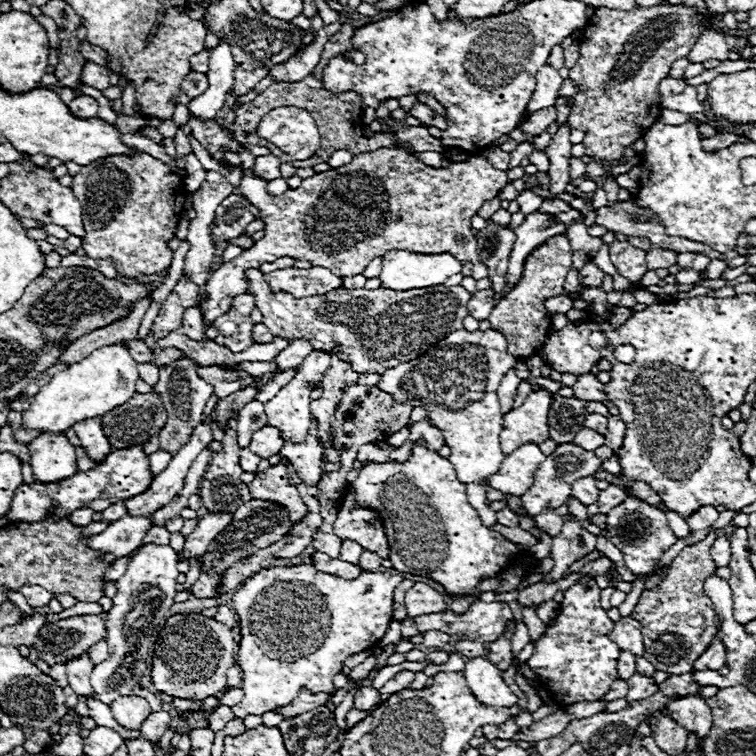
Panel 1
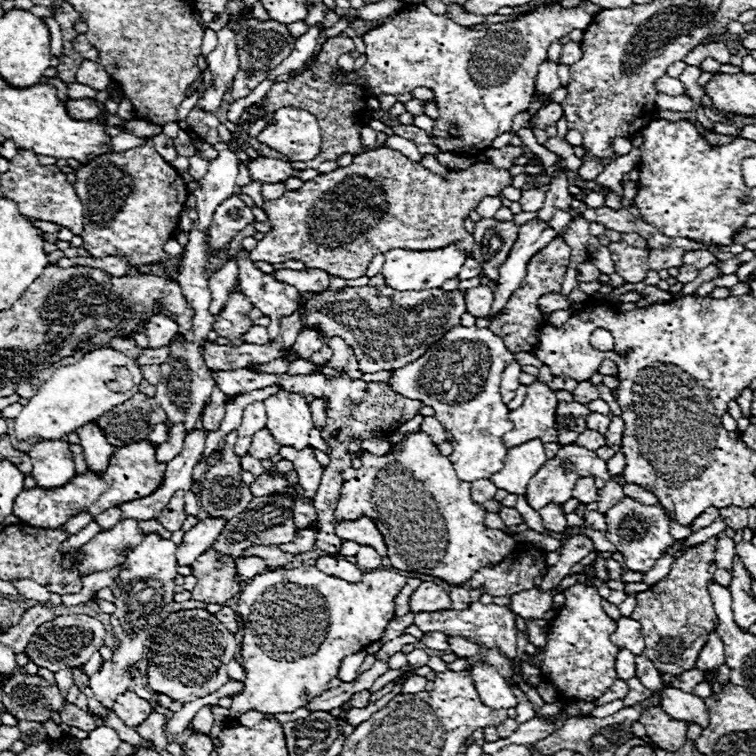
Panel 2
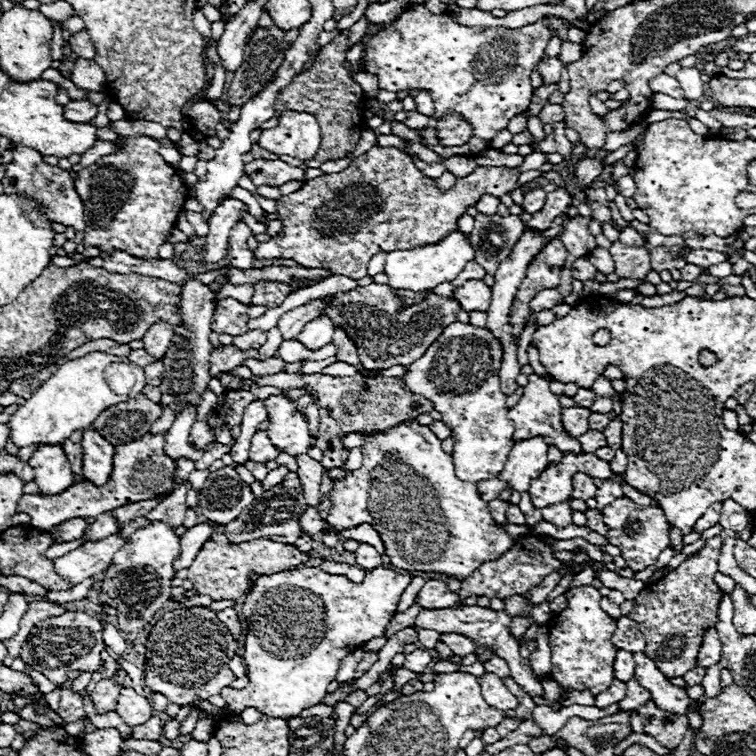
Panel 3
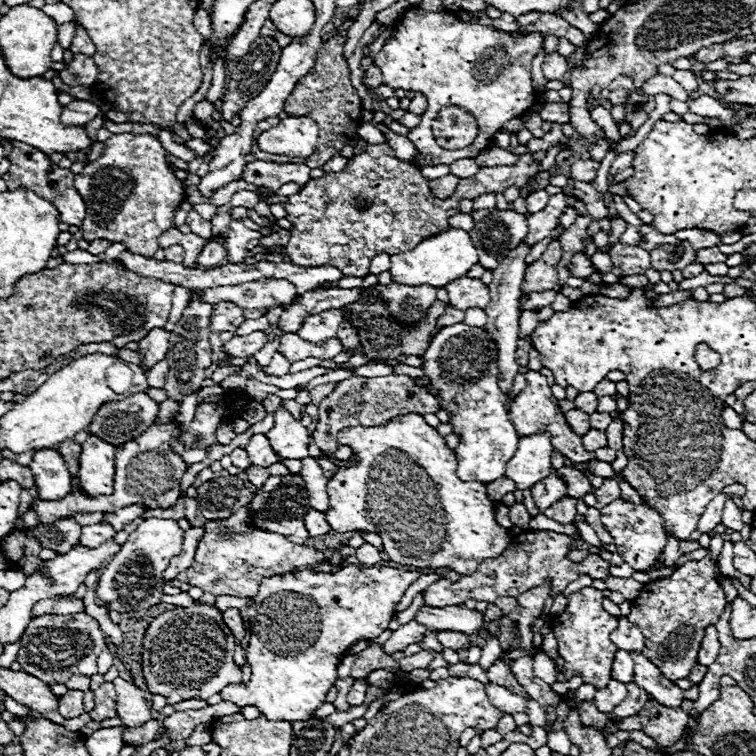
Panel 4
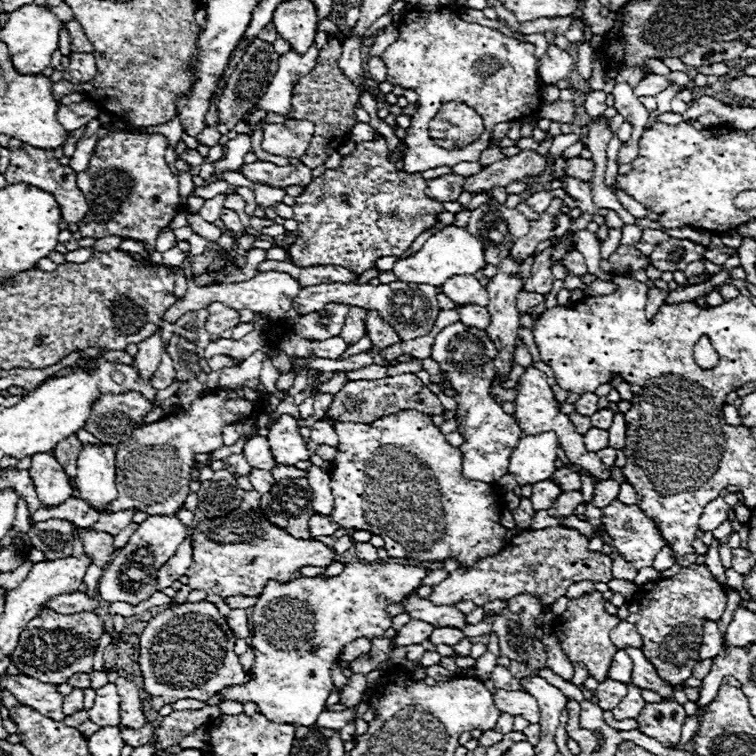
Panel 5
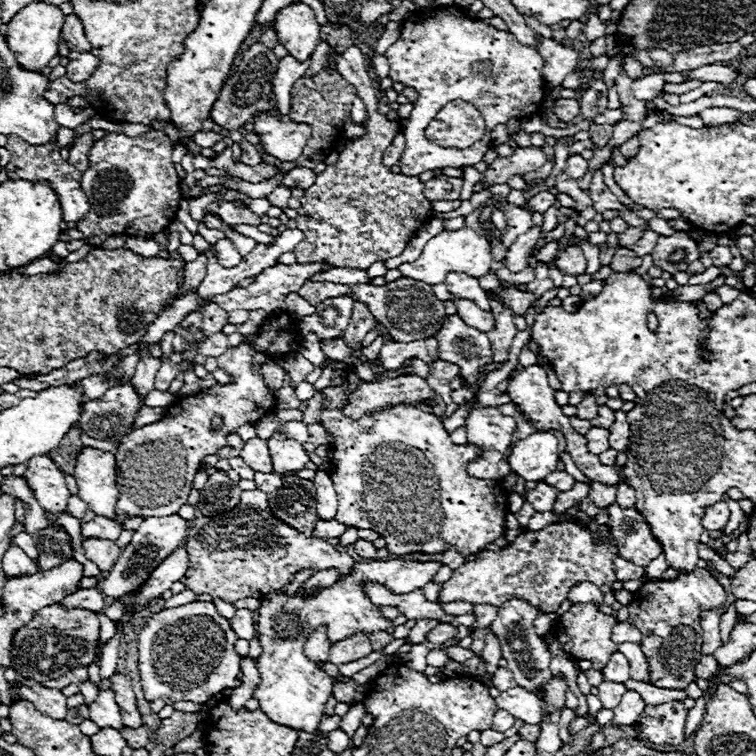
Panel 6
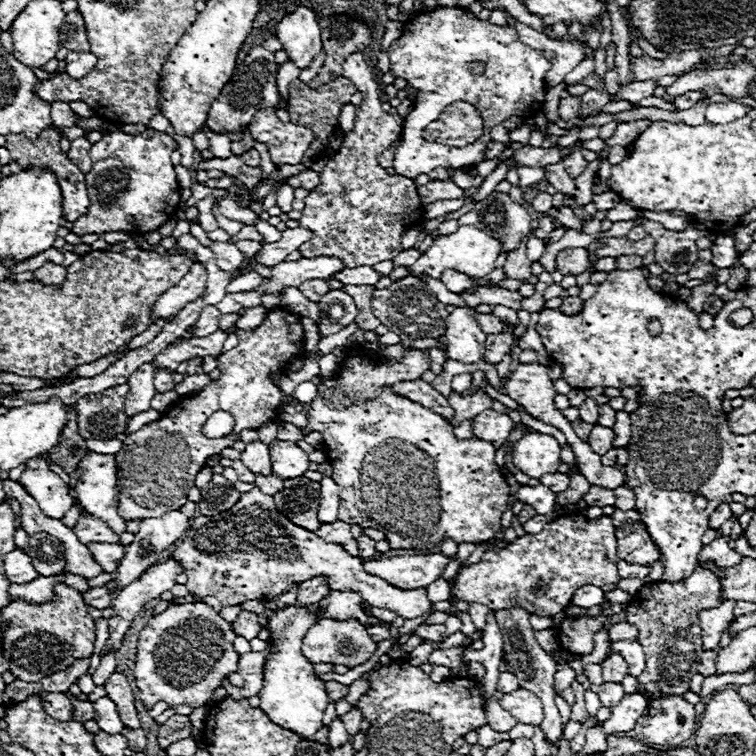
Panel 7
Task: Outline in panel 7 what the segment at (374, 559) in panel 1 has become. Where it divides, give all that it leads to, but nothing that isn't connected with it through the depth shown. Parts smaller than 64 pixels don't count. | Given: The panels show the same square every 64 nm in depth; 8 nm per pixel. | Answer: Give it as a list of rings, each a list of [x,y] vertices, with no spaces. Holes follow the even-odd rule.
[[[362,534],[362,536],[358,536],[358,540],[356,540],[356,542],[358,542],[358,554],[360,554],[360,558],[362,558],[362,560],[370,560],[370,558],[374,558],[374,556],[378,554],[378,552],[376,552],[376,548],[374,548],[374,544],[376,544],[376,542],[374,542],[374,540],[370,540],[368,536],[364,536],[364,534]]]

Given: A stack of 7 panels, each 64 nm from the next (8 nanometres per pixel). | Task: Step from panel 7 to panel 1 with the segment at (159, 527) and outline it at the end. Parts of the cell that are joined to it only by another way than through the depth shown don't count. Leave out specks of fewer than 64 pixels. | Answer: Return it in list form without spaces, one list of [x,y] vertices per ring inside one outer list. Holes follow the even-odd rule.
[[[146,544],[140,548],[136,556],[132,556],[128,570],[124,576],[116,580],[116,596],[112,610],[106,614],[108,628],[108,660],[94,666],[90,676],[92,688],[100,702],[112,704],[120,694],[126,696],[132,692],[140,680],[152,670],[152,648],[156,646],[160,628],[164,628],[164,620],[168,618],[168,610],[174,604],[176,596],[176,576],[178,554],[170,548],[170,544]]]

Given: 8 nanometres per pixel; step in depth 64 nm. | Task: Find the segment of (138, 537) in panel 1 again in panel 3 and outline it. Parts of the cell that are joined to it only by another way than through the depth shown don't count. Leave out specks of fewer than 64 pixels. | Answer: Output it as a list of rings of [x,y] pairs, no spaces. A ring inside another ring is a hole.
[[[118,528],[118,532],[114,532],[112,536],[106,536],[104,540],[86,542],[78,550],[72,550],[56,558],[54,560],[56,572],[74,584],[86,578],[102,576],[106,568],[112,566],[114,554],[124,546],[126,538],[120,536],[120,530],[122,528]]]

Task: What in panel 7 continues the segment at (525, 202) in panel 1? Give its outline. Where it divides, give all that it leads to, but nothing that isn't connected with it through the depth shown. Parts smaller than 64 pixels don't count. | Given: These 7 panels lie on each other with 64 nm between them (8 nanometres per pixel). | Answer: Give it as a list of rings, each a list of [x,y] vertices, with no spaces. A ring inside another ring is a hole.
[[[540,192],[530,204],[536,212],[548,212],[552,208],[552,196],[548,192]]]

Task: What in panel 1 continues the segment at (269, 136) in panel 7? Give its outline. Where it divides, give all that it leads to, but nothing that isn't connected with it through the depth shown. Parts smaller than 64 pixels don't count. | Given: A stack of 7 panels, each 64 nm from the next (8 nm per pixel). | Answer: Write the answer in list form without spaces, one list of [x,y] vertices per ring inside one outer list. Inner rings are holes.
[[[280,106],[272,112],[268,112],[260,124],[258,124],[258,134],[266,140],[270,140],[272,144],[276,144],[278,148],[282,148],[284,152],[288,152],[294,160],[306,160],[310,158],[318,144],[320,144],[320,136],[318,136],[318,128],[316,128],[316,122],[312,120],[312,116],[302,110],[302,108],[296,108],[296,106]]]

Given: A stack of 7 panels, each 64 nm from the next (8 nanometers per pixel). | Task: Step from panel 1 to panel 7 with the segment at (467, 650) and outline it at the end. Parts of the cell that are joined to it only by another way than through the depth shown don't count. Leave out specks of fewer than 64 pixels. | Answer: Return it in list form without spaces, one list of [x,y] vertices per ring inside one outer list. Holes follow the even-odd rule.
[[[420,624],[414,634],[418,634],[422,640],[428,640],[428,642],[442,642],[444,632],[446,632],[444,624],[436,624],[436,626],[424,626],[424,624]]]

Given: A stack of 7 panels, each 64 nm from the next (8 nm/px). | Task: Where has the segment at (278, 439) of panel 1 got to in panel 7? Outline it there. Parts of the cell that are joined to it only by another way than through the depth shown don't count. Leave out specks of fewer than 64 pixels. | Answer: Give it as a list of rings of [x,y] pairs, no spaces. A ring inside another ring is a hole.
[[[254,440],[254,442],[246,444],[246,450],[242,452],[240,460],[254,474],[272,474],[270,448],[264,442],[260,442],[260,440]]]

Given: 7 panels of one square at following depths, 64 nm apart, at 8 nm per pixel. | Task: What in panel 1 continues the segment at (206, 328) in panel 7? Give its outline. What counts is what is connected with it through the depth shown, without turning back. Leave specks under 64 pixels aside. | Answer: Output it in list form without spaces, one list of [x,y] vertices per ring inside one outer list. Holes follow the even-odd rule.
[[[240,294],[234,298],[232,308],[220,316],[220,320],[214,322],[214,328],[226,338],[226,348],[230,352],[244,352],[244,348],[256,344],[252,340],[252,328],[254,322],[250,318],[250,312],[254,308],[254,298],[250,294]]]

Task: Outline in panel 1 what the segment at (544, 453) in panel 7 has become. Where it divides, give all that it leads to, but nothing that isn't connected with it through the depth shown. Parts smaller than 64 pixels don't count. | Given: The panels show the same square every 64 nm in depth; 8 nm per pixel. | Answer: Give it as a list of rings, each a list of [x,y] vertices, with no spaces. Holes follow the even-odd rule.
[[[524,444],[504,458],[500,470],[488,476],[488,482],[502,494],[522,496],[534,484],[536,470],[540,462],[544,462],[544,458],[546,456],[540,452],[538,444]]]

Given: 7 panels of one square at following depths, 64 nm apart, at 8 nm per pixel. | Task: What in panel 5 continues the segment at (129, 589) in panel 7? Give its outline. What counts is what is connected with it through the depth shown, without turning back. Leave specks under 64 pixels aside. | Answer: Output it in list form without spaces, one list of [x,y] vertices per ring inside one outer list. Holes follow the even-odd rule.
[[[188,536],[188,540],[184,540],[184,544],[180,544],[176,556],[172,556],[172,560],[168,560],[168,564],[164,564],[158,572],[158,590],[172,586],[174,580],[178,580],[182,574],[186,574],[186,570],[192,564],[192,538]]]

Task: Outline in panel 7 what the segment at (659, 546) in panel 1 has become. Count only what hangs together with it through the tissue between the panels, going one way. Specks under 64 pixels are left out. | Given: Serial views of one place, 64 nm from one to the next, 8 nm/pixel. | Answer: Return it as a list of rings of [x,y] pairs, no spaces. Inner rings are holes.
[[[614,508],[612,524],[616,528],[618,558],[620,560],[646,566],[662,556],[636,510],[624,512],[624,510]]]

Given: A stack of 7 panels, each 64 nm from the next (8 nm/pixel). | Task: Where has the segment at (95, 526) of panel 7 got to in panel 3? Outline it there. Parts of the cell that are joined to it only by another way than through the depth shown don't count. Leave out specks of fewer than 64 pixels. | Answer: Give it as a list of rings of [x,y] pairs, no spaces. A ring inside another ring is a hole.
[[[158,496],[156,500],[144,500],[144,502],[132,502],[132,504],[126,504],[126,506],[120,506],[114,510],[114,516],[118,518],[118,526],[126,526],[128,522],[140,518],[140,516],[146,516],[150,510],[154,510],[160,502],[164,502],[166,496]]]

